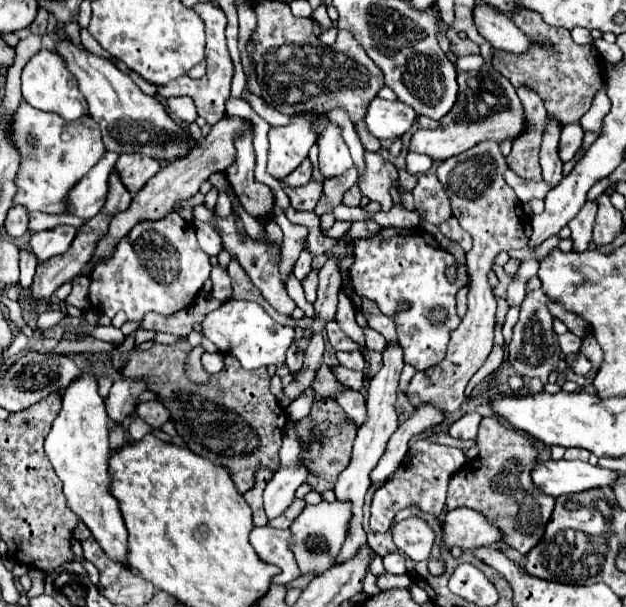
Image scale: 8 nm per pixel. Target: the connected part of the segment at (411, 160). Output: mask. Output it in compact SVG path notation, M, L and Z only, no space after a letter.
M408 154L406 156L406 170L410 174L418 174L418 172L422 174L422 170L428 170L432 164L434 164L434 160L430 160L424 154Z

